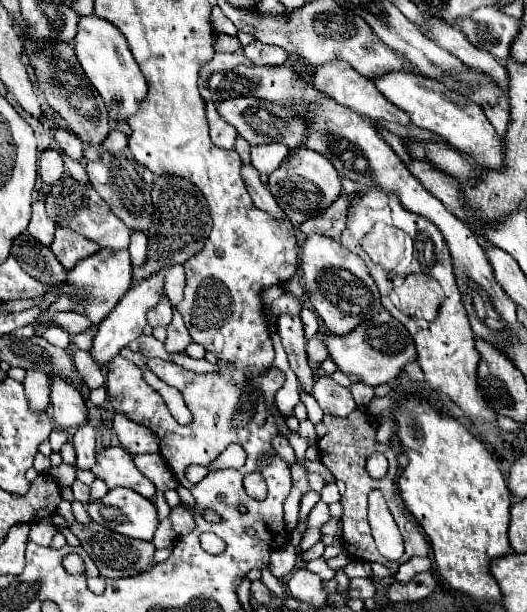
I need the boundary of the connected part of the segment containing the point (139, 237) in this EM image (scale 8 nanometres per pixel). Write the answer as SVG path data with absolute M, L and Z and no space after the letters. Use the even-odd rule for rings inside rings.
M131 231L131 243L129 243L129 253L131 253L131 263L141 265L145 261L147 253L147 235L143 231Z

